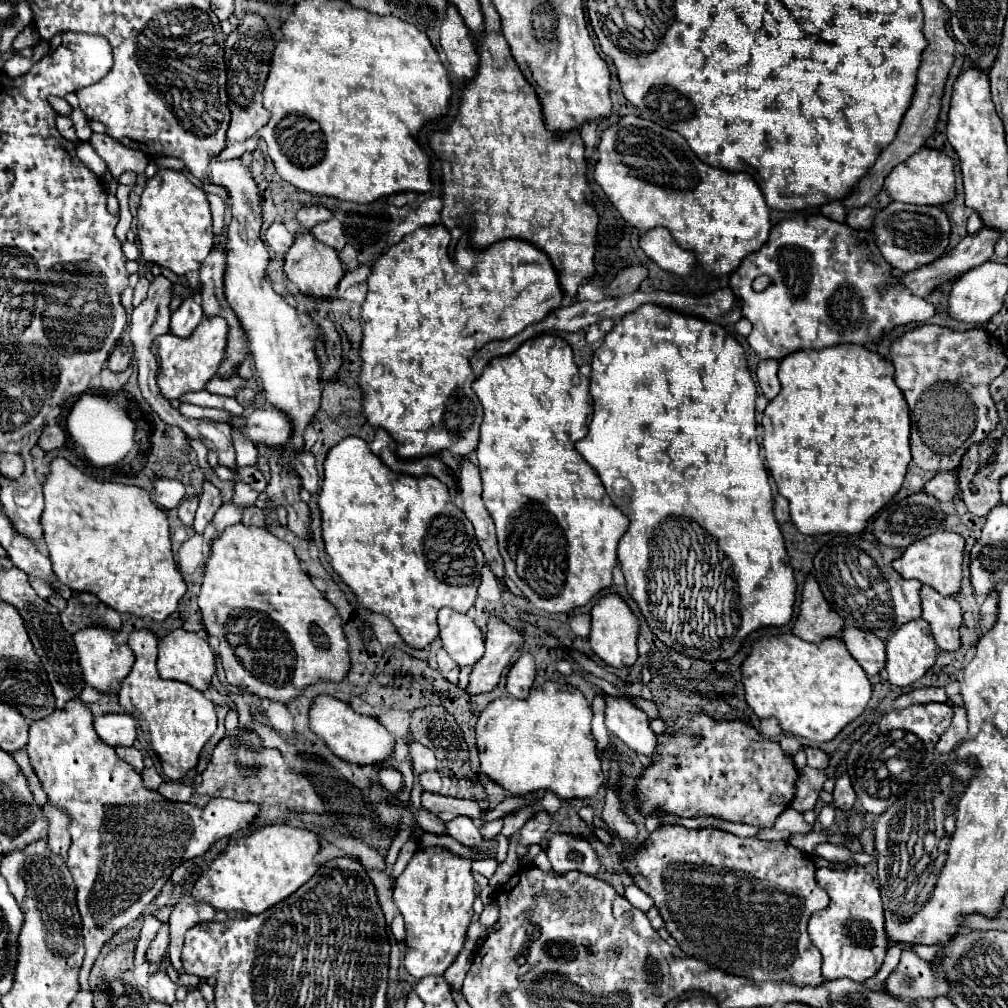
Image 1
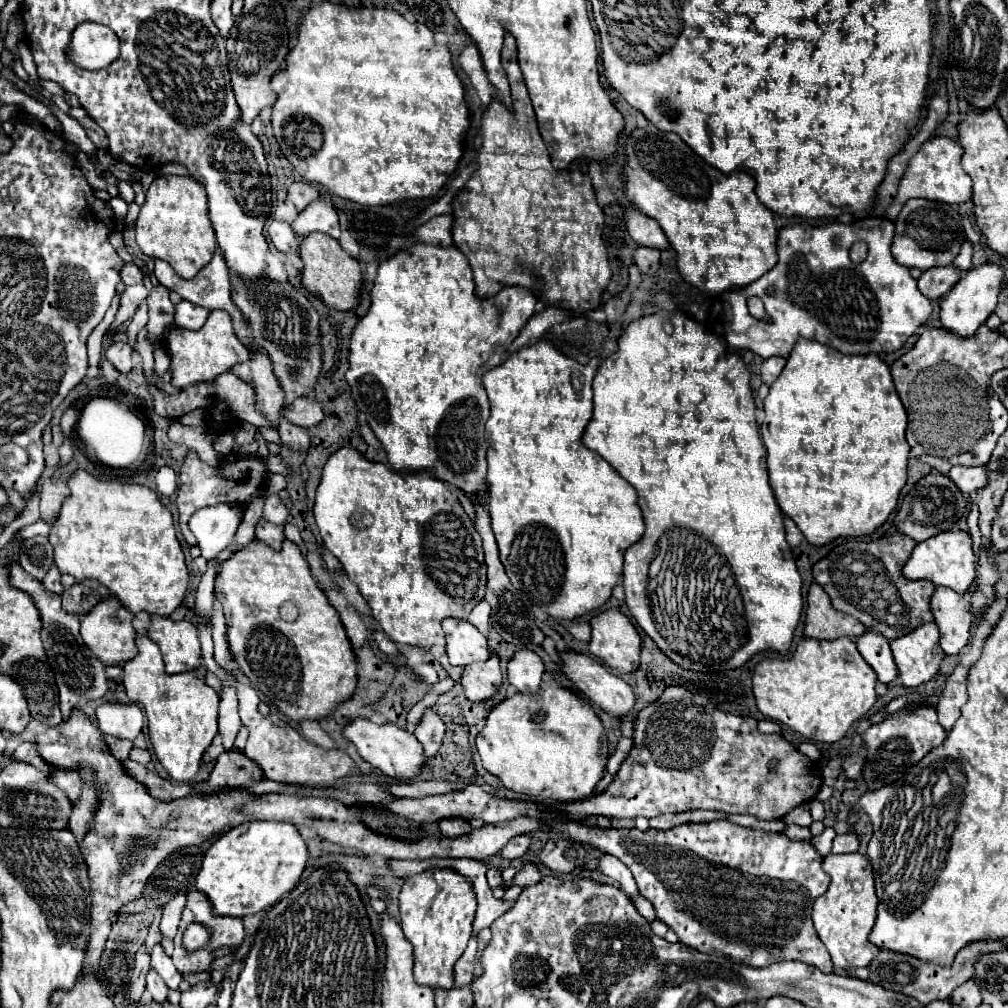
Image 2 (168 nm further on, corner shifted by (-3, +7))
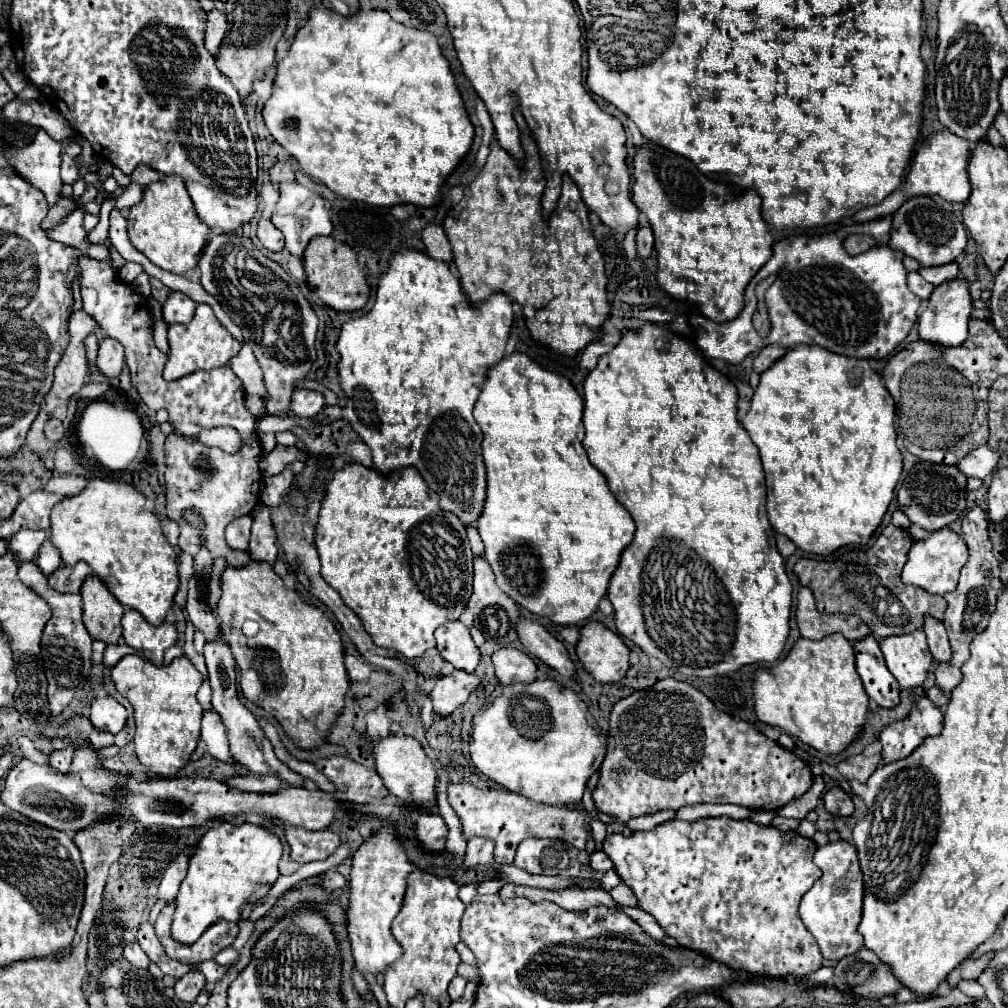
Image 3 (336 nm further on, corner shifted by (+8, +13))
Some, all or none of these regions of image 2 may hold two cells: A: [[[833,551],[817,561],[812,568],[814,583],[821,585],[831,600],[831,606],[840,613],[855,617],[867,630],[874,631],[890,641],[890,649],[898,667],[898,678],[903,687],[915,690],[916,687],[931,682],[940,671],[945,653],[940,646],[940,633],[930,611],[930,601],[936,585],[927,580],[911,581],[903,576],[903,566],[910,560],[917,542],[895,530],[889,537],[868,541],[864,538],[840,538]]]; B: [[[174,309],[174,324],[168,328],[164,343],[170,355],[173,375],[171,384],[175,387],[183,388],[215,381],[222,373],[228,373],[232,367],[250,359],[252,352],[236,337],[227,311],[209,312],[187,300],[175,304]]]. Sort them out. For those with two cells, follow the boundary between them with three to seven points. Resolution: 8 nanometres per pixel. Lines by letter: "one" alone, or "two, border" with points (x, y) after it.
A: two, border (933, 622), (923, 623), (907, 634), (898, 636), (890, 641)
B: two, border (210, 312), (204, 323), (196, 330), (173, 325)

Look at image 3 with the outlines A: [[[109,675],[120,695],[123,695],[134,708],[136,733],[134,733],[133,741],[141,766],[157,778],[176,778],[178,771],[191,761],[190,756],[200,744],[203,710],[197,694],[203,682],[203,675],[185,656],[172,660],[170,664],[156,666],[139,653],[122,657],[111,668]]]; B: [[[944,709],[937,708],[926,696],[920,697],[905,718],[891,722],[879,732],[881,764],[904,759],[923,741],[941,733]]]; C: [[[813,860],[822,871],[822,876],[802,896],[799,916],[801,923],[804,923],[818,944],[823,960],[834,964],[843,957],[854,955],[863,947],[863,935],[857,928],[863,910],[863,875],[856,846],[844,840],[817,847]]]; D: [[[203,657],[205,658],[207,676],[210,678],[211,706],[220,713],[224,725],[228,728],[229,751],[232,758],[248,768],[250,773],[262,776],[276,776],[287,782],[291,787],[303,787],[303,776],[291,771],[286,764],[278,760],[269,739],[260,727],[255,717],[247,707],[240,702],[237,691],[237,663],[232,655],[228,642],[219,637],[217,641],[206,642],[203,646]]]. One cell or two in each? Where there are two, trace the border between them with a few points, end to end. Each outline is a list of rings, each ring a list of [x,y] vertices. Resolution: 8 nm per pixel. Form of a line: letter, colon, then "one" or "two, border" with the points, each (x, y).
A: one
B: one
C: one
D: one

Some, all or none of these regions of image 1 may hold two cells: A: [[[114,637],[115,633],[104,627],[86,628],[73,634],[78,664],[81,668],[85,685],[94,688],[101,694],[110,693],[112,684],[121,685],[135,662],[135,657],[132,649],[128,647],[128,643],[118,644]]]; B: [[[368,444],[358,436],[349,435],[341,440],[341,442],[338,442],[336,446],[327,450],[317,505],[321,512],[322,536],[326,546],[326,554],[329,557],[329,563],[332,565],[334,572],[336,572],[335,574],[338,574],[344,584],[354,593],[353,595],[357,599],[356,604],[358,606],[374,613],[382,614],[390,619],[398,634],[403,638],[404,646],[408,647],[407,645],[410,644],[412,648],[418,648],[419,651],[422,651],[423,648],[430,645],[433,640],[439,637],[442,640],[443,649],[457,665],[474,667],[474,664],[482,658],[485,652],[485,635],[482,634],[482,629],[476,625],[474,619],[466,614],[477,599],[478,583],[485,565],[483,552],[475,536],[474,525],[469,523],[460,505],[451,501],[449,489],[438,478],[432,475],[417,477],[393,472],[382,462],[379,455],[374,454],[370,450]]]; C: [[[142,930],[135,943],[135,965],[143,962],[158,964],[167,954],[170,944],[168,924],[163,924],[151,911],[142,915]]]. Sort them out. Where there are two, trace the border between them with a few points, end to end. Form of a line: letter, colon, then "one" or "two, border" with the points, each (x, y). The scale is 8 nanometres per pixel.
A: one
B: two, border (465, 613), (449, 606), (444, 606), (436, 614), (439, 636)
C: two, border (163, 924), (149, 943), (144, 954), (145, 960)

